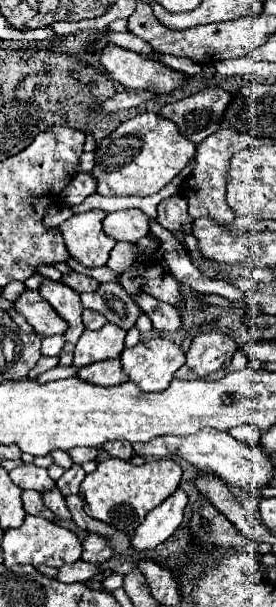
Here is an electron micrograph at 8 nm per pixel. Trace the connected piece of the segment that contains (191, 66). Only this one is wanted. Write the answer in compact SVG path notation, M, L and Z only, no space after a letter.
M157 52L155 56L157 56L157 60L165 65L173 68L174 70L184 72L191 77L194 77L202 72L202 66L193 62L189 58L175 57L160 52Z

